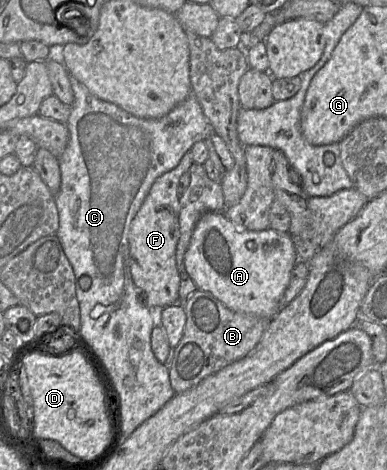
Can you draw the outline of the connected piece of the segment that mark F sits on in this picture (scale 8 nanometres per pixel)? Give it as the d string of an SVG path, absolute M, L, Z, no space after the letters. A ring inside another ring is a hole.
M190 150L179 164L158 177L152 184L142 206L131 222L128 236L131 259L131 275L134 284L143 291L144 302L154 310L180 304L180 277L176 266L176 247L179 239L179 194L180 177L193 164Z

